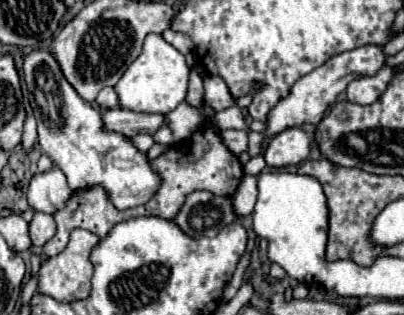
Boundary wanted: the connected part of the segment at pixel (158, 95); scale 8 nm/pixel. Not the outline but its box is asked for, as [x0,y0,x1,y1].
[114,33,190,115]

